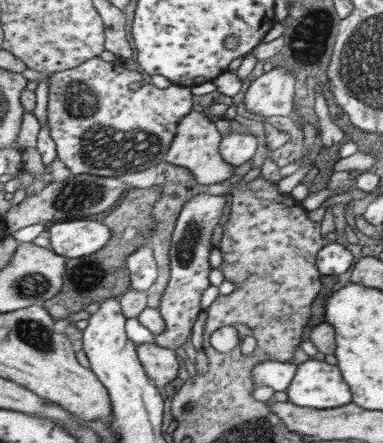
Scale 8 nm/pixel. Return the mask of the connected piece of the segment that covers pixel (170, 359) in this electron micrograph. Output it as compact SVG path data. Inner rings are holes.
M154 343L136 345L136 356L147 378L156 386L161 387L177 376L175 352Z

